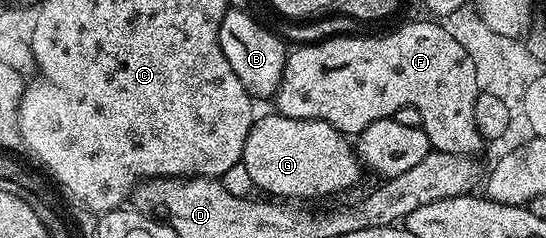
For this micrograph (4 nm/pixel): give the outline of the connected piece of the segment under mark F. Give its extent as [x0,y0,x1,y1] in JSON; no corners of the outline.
[273,19,485,156]

